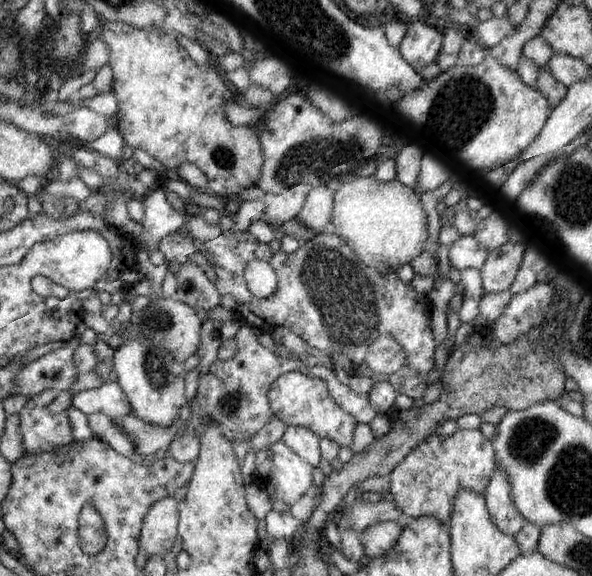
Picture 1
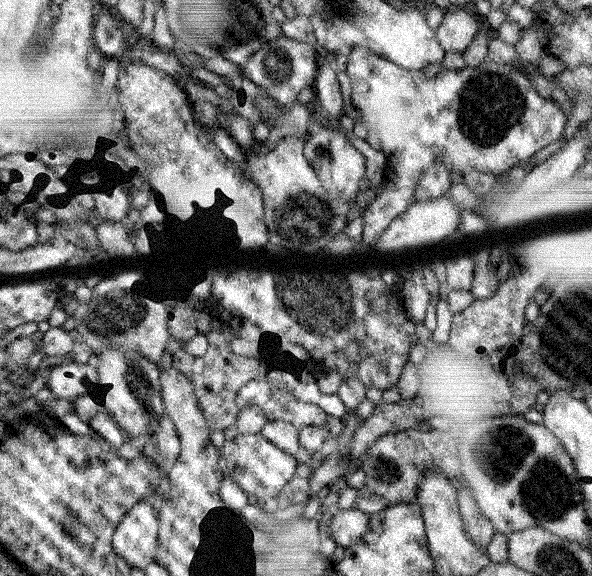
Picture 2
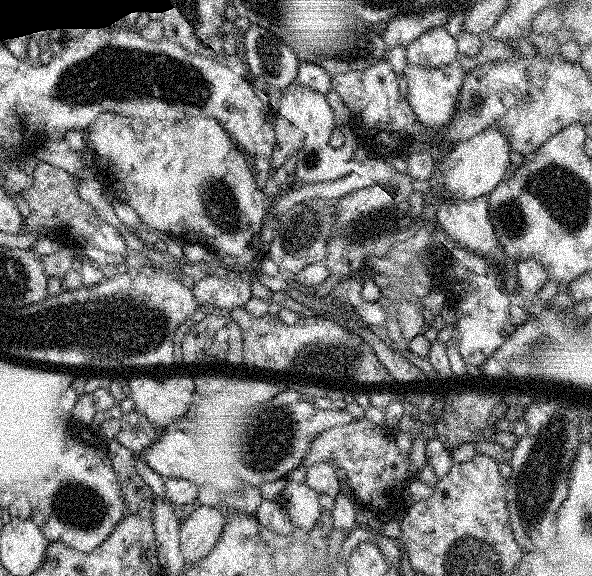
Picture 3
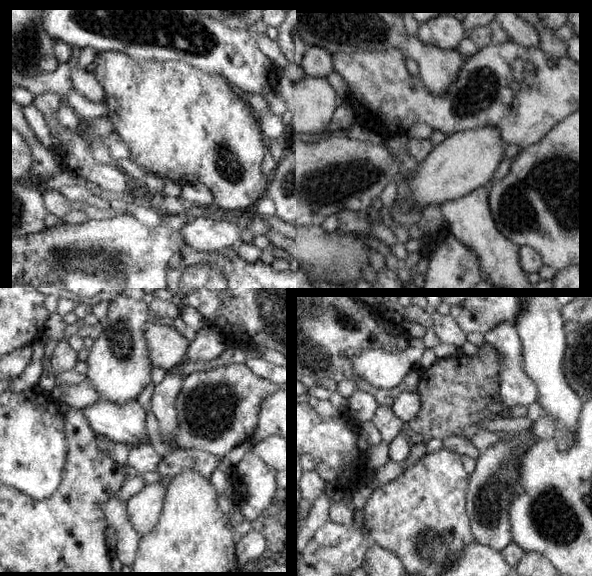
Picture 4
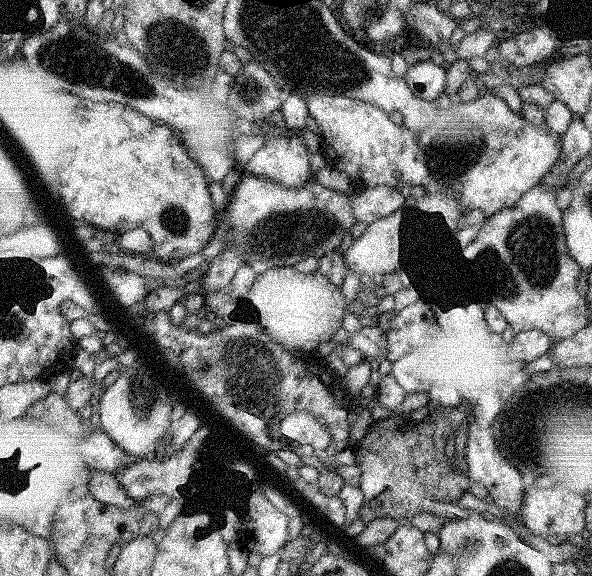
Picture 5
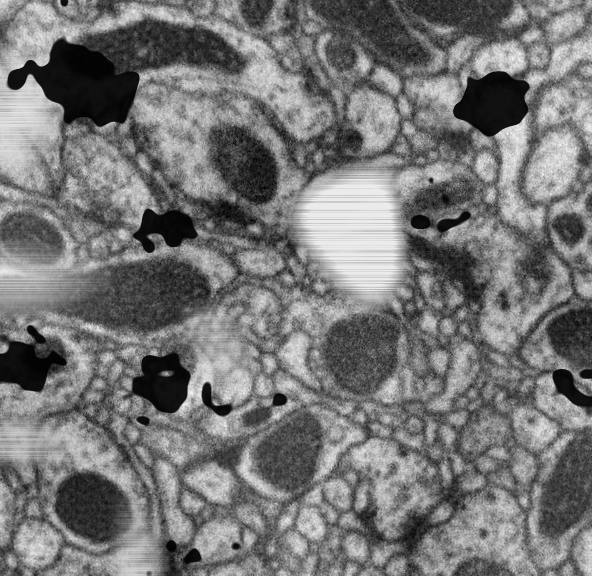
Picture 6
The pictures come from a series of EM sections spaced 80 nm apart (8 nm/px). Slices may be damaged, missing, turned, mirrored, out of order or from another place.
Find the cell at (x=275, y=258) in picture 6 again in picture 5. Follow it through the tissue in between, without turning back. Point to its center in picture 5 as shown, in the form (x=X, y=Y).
(x=124, y=290)

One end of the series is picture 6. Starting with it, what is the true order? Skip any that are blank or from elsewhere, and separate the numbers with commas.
6, 3, 4, 5, 1, 2

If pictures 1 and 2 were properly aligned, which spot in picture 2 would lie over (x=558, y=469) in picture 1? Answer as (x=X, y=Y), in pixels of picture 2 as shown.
(x=529, y=477)

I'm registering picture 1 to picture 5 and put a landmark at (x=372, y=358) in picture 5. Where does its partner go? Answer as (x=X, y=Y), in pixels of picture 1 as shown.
(x=455, y=266)

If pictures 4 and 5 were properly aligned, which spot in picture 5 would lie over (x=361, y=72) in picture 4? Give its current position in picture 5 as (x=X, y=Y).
(x=342, y=118)

